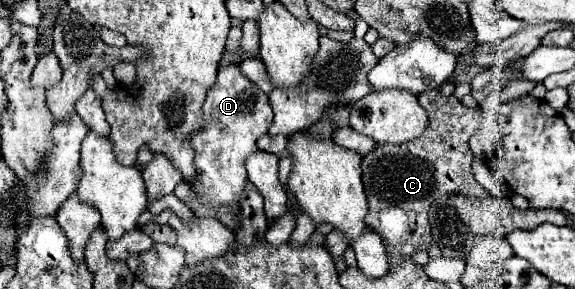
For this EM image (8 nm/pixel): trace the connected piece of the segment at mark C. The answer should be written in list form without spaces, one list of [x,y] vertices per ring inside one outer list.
[[[440,90],[422,92],[418,100],[428,112],[424,134],[406,144],[376,144],[374,152],[362,158],[362,182],[368,198],[364,222],[384,238],[390,254],[390,268],[396,266],[400,256],[410,256],[414,250],[428,250],[432,244],[428,208],[434,198],[442,194],[488,196],[470,170],[474,154],[468,140],[480,126],[480,110],[462,106],[454,96],[442,96]]]

